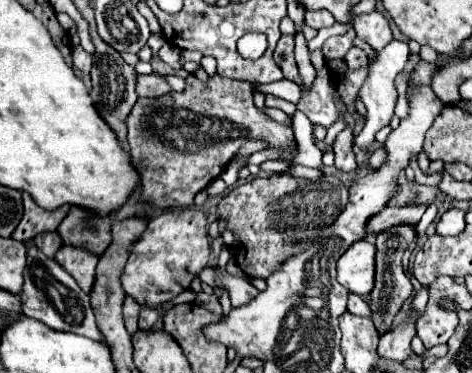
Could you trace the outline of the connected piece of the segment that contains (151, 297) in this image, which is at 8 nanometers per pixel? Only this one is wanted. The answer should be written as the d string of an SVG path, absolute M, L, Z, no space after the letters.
M199 208L157 216L147 224L147 230L131 250L121 276L123 290L143 306L155 306L173 300L181 292L189 290L191 280L207 266L209 254L207 218Z

